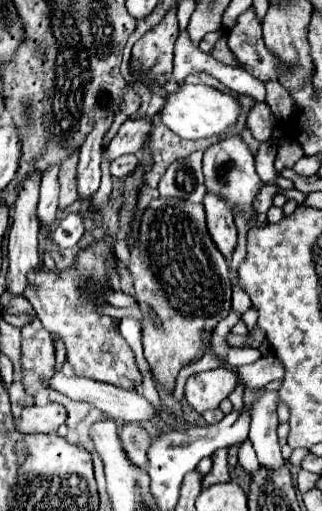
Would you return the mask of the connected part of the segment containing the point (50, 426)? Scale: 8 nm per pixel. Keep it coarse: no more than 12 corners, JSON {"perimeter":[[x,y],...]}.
{"perimeter":[[59,403],[31,405],[21,433],[55,433],[67,421]]}

